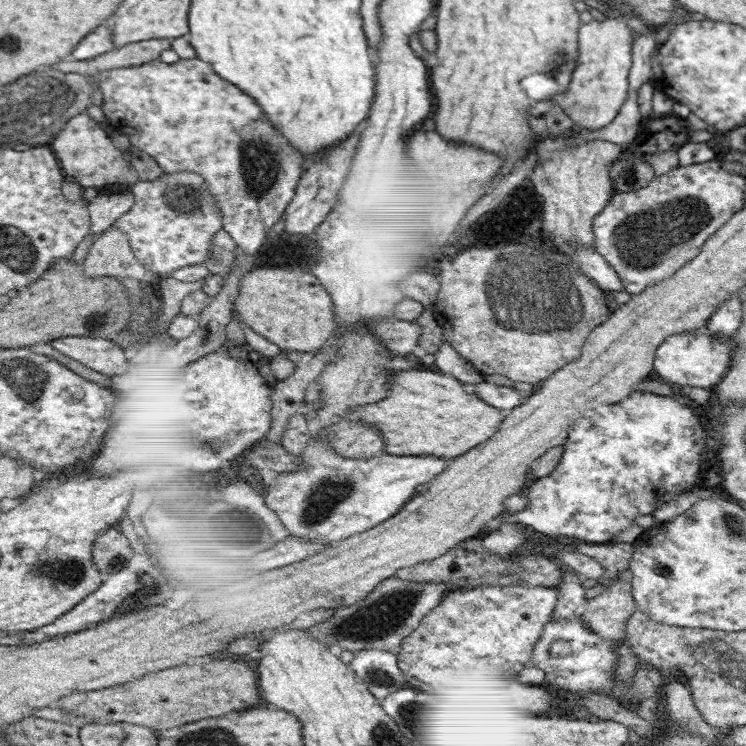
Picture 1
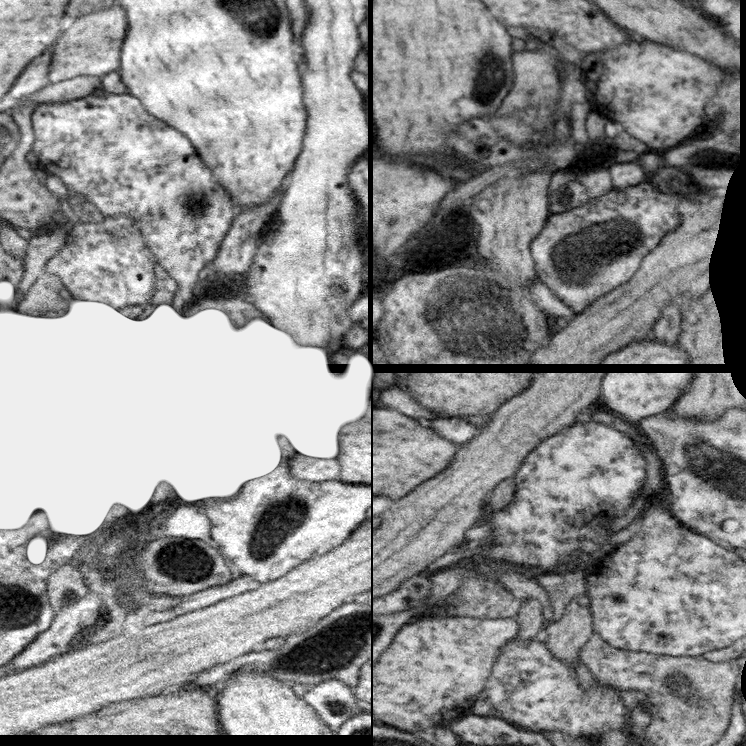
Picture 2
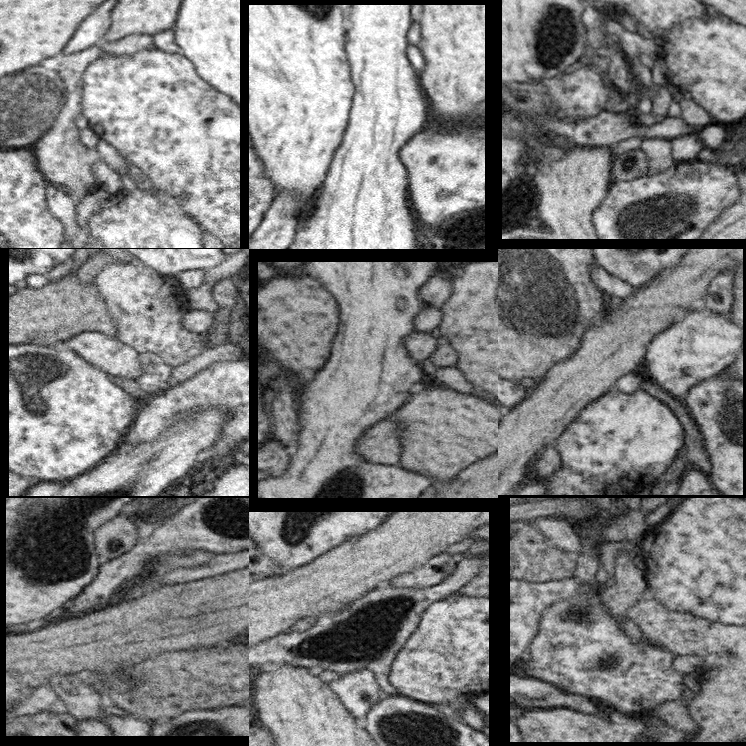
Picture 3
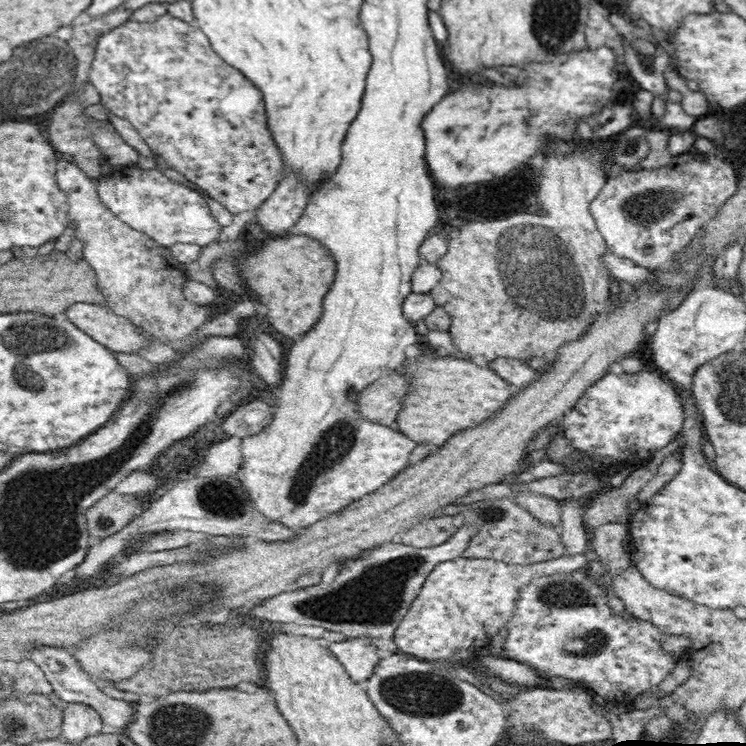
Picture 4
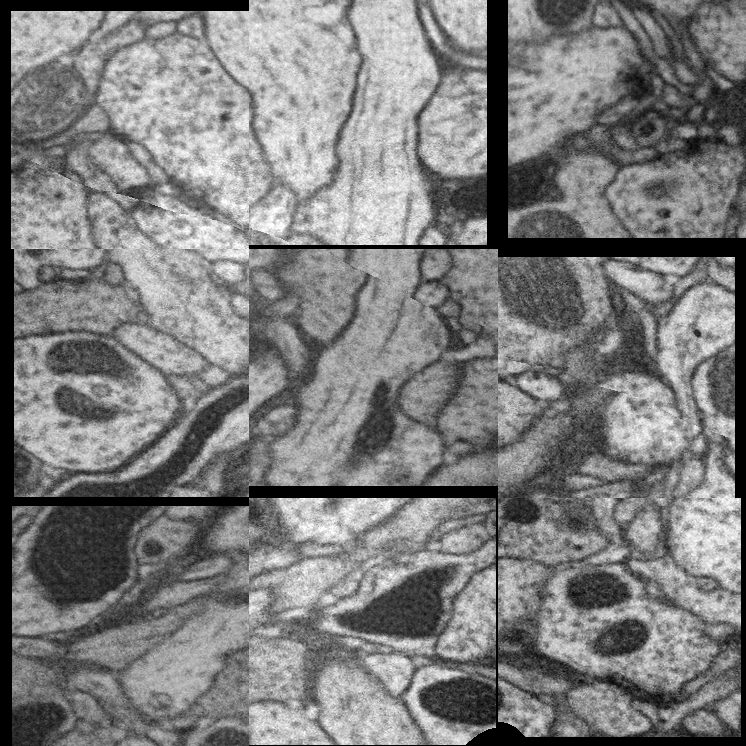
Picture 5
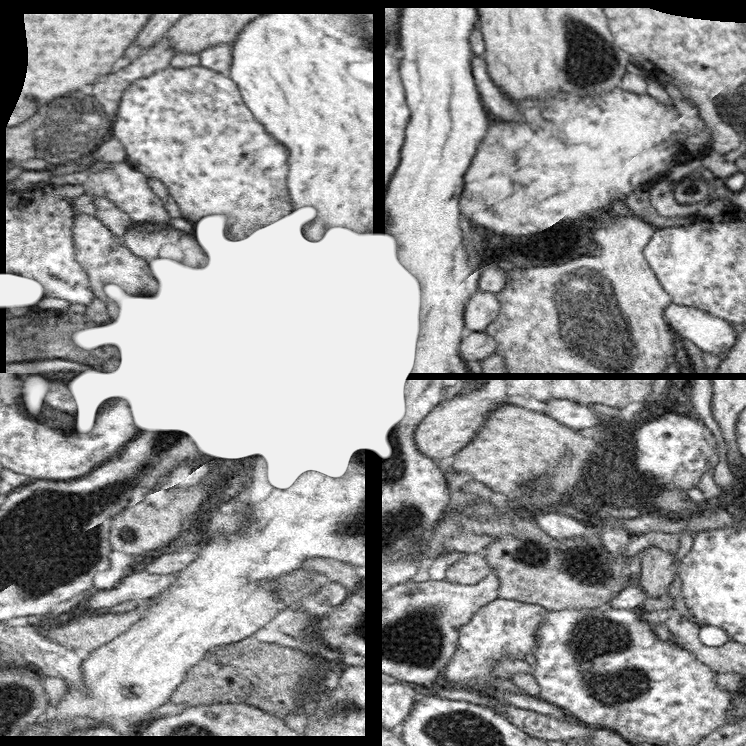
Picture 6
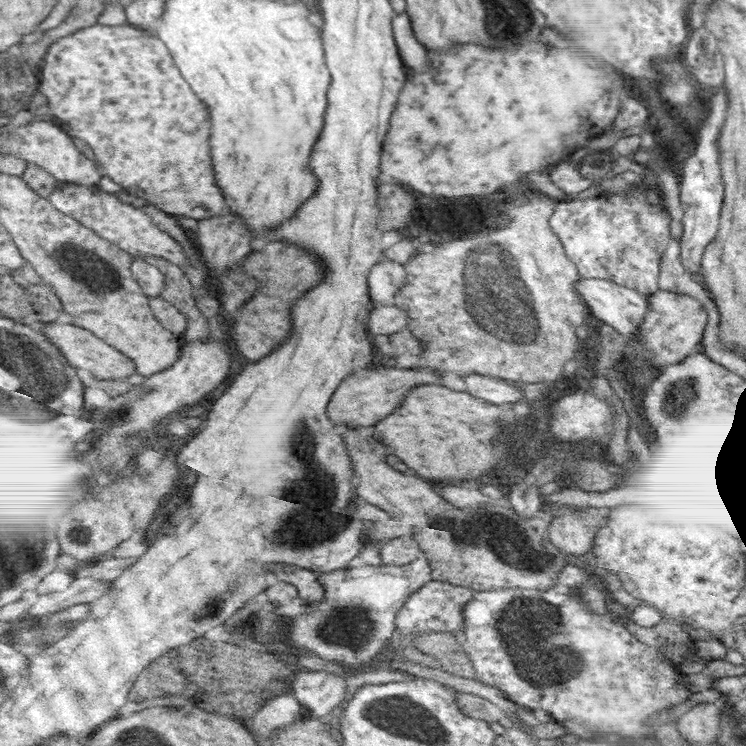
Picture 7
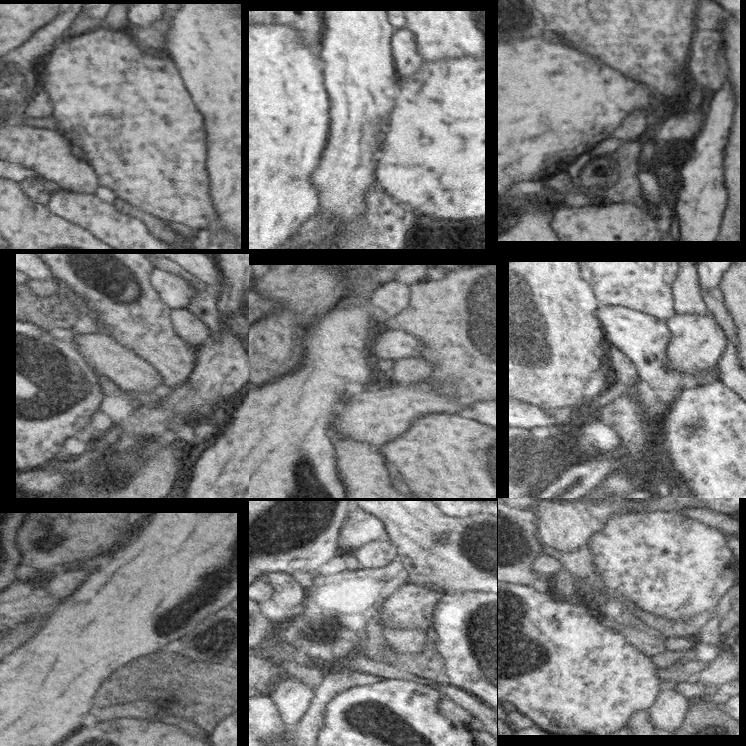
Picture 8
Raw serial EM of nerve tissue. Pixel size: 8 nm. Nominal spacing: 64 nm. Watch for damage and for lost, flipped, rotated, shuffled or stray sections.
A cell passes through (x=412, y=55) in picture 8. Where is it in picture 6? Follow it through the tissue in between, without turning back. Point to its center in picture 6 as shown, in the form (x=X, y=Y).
(x=499, y=106)

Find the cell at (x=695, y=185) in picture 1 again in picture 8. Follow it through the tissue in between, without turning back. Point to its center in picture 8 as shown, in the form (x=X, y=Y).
(x=634, y=267)

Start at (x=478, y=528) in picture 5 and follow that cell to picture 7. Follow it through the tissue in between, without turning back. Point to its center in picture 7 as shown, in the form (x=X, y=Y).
(x=403, y=551)

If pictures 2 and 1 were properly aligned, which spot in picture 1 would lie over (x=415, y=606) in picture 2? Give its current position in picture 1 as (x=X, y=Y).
(x=458, y=570)

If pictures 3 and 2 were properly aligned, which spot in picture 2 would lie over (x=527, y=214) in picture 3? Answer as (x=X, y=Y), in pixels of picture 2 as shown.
(x=463, y=250)

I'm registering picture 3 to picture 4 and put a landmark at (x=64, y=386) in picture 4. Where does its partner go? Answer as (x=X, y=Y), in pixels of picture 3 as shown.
(x=70, y=415)

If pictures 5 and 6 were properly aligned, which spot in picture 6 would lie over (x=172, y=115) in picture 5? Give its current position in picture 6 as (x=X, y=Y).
(x=194, y=149)

